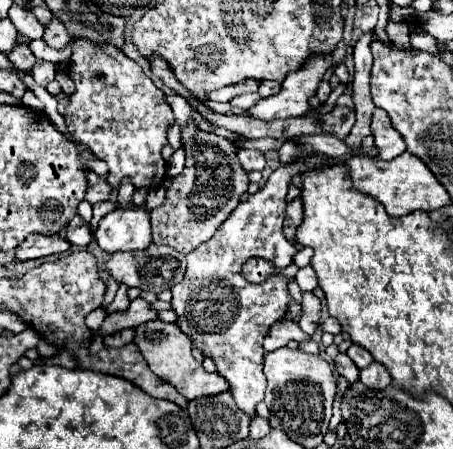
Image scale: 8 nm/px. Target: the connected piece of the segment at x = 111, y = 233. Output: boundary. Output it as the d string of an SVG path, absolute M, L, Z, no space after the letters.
M144 208L112 210L94 232L98 246L110 254L120 250L144 250L152 242L150 214Z

